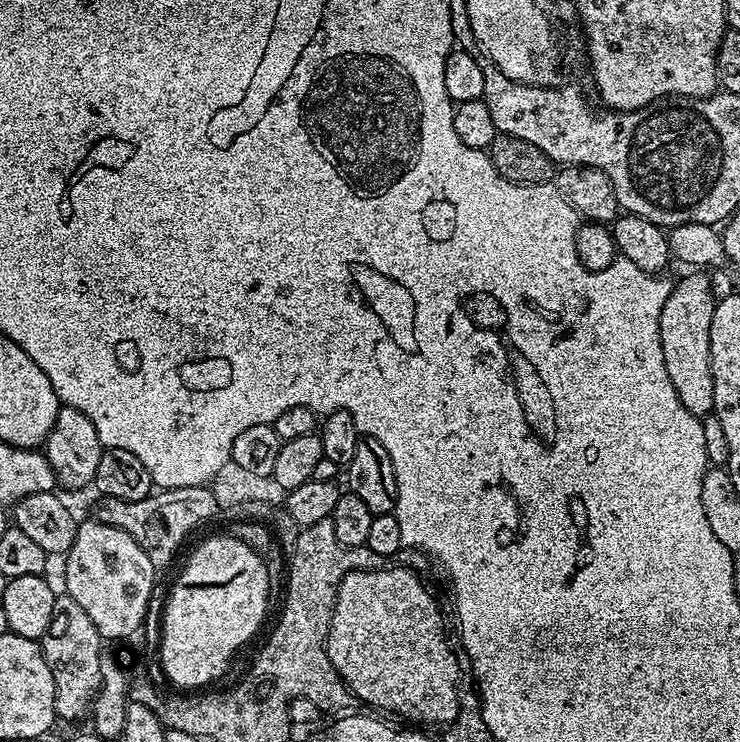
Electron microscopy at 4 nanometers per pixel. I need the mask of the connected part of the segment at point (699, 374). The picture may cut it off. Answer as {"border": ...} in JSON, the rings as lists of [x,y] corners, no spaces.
{"border":[[[692,270],[689,271],[689,273],[689,276],[682,277],[680,281],[677,279],[675,283],[673,283],[672,293],[666,298],[666,306],[662,306],[662,318],[660,319],[662,358],[666,358],[666,374],[670,374],[670,382],[678,394],[678,398],[682,398],[682,406],[686,406],[686,410],[690,410],[690,414],[703,418],[712,412],[712,407],[714,406],[714,374],[710,370],[710,318],[714,318],[714,306],[717,300],[714,294],[711,293],[711,282],[707,271]]]}

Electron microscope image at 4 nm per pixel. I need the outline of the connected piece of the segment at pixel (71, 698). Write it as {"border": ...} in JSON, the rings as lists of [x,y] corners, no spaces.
{"border":[[[67,594],[57,595],[54,618],[50,618],[50,630],[46,630],[42,647],[50,674],[54,674],[57,717],[61,721],[87,717],[100,685],[104,683],[102,666],[106,659],[106,641],[98,634],[98,626],[90,622],[90,614],[86,614],[86,610],[82,610],[82,606]]]}

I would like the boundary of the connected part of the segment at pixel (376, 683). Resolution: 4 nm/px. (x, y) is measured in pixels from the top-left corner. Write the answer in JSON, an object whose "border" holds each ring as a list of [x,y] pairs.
{"border":[[[396,565],[344,575],[328,627],[327,656],[357,701],[394,712],[414,724],[446,726],[455,720],[460,709],[457,703],[460,670],[450,651],[442,614],[421,580],[419,573]]]}

